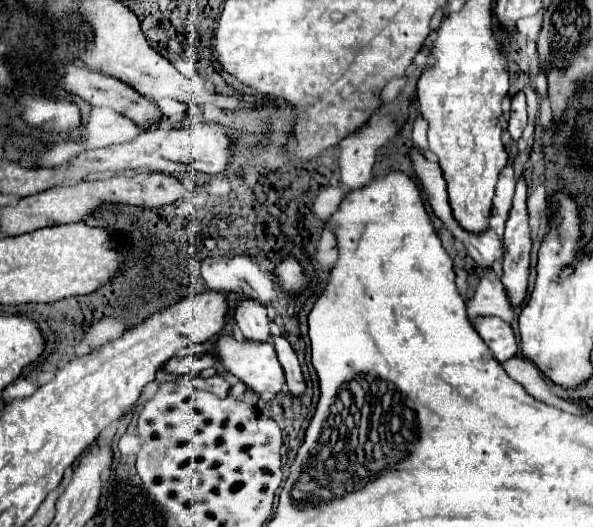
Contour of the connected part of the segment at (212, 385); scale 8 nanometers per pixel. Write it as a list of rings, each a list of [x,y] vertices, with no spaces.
[[[195,374],[195,378],[193,378],[193,384],[197,386],[197,388],[203,388],[203,390],[207,390],[207,392],[213,392],[213,394],[217,394],[217,396],[227,396],[229,394],[229,382],[223,378],[223,376],[213,376],[213,378],[201,378],[201,376],[197,376]]]

